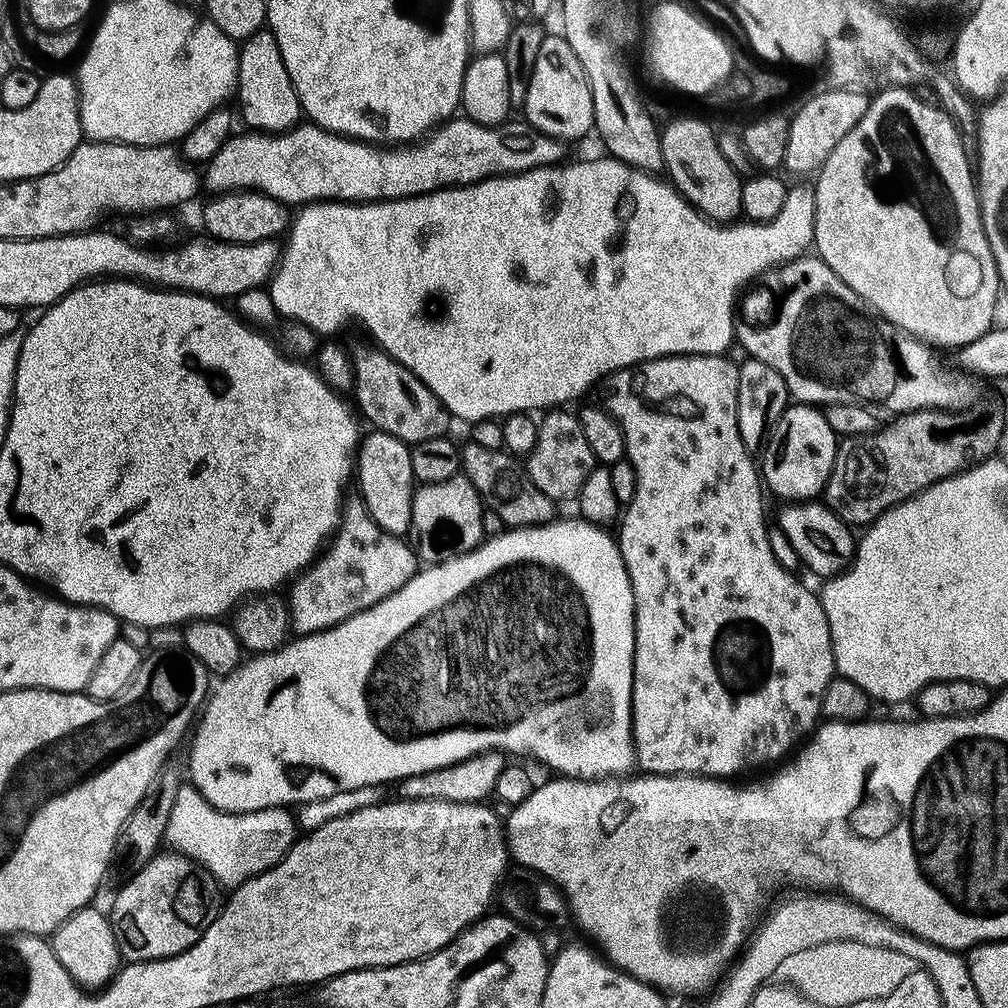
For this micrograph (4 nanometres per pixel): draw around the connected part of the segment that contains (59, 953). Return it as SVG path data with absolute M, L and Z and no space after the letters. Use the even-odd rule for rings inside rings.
M96 906L75 912L65 924L59 924L55 932L51 933L50 943L58 962L66 966L77 984L89 990L103 988L116 975L122 964L122 957L112 933L111 919L105 913L103 916Z

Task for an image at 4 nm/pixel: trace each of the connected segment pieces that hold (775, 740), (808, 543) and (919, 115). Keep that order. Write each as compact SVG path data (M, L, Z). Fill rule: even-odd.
M724 354L660 356L657 360L643 360L641 364L634 364L631 368L620 368L612 372L604 377L598 388L599 403L620 422L626 442L626 458L634 466L636 475L634 498L623 509L618 521L618 543L630 586L634 590L632 741L636 747L639 771L654 776L736 778L739 777L736 776L739 772L783 761L817 727L822 716L822 694L826 694L826 686L837 675L830 622L826 622L826 610L819 595L815 591L812 593L796 574L782 567L778 558L774 558L774 550L770 550L769 525L764 524L765 493L762 491L762 476L757 465L756 468L752 465L753 453L746 450L742 434L738 434L736 407L740 369L737 361L727 360L728 358Z
M788 502L783 507L778 527L790 538L790 546L794 546L801 565L816 576L839 576L856 554L858 540L855 535L852 537L853 529L824 502Z
M885 88L877 91L869 99L866 114L862 115L861 121L830 151L830 156L821 165L815 177L817 180L814 180L816 225L812 239L820 259L826 262L826 266L830 266L830 270L834 270L834 274L838 274L838 278L842 278L842 282L846 282L846 286L850 286L850 290L859 294L871 306L873 312L887 320L893 328L901 328L909 336L915 336L917 340L922 340L937 349L959 350L964 345L974 342L974 338L982 338L982 334L988 332L995 323L998 292L1002 290L1000 274L980 217L978 180L974 175L974 164L968 160L971 160L970 154L962 146L958 130L952 119L944 113L943 108L907 88ZM892 179L896 179L892 188L900 196L891 196L888 193L888 180Z

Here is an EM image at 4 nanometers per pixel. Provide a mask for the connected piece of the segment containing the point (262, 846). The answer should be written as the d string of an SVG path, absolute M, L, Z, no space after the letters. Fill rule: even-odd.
M191 782L181 783L174 794L174 810L170 810L164 831L169 849L203 866L221 885L227 886L241 884L251 876L270 870L292 849L297 839L297 821L287 807L257 812L218 812L213 804L204 801Z

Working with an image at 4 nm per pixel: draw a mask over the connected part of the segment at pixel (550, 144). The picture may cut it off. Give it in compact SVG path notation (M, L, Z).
M453 118L419 142L409 142L403 146L381 146L376 142L340 136L311 122L297 123L296 127L279 134L248 130L245 131L245 136L233 134L228 137L218 154L214 154L214 158L203 169L202 184L212 194L233 190L265 192L285 206L303 206L317 202L379 202L405 200L411 196L436 192L439 188L477 184L478 181L490 180L493 176L510 176L517 172L559 165L565 159L565 141L555 140L533 124L520 120L512 118L503 124L489 126L467 118Z

